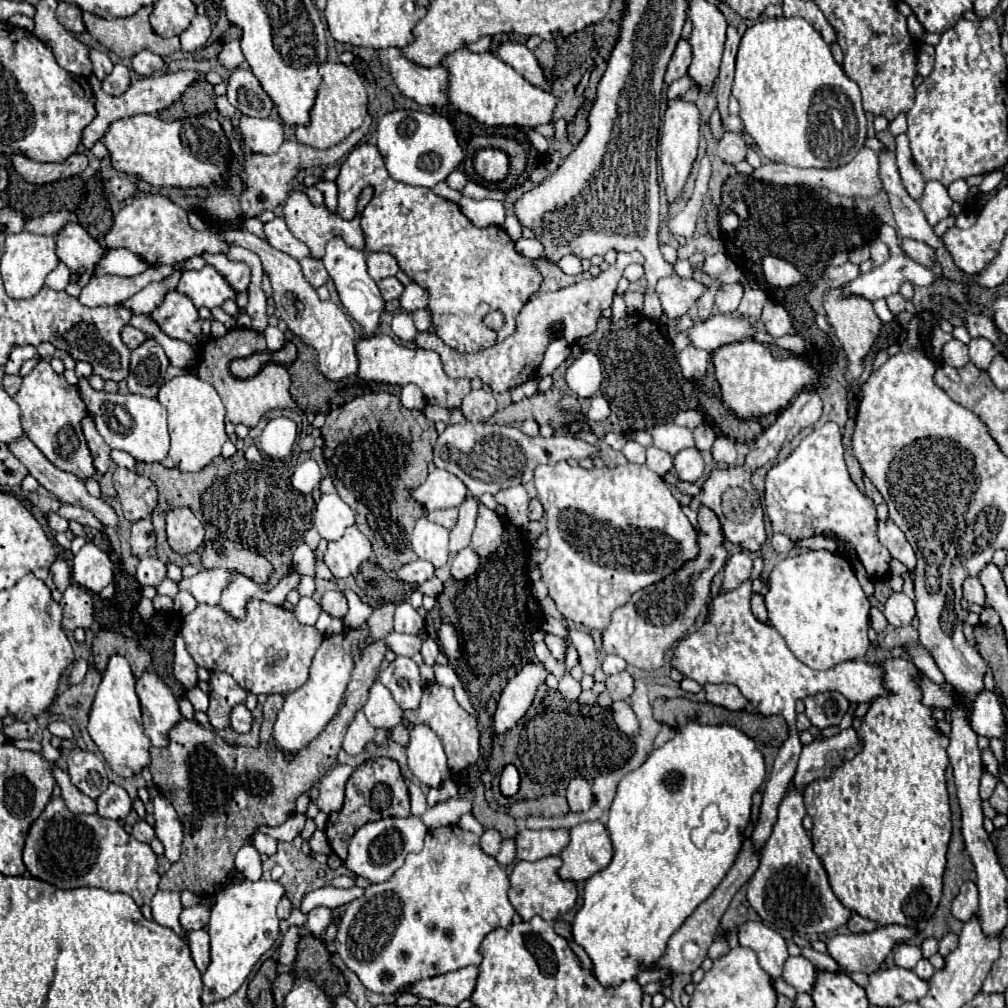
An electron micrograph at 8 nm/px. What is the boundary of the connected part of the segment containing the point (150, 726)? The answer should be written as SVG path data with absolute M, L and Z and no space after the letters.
M143 672L135 682L141 700L143 728L153 746L169 744L169 730L183 718L171 688L153 672Z

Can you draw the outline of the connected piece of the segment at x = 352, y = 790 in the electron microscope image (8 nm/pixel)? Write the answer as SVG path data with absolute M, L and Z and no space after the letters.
M375 758L375 760L367 760L361 766L355 768L355 772L351 774L347 788L345 788L345 802L341 806L339 812L329 814L327 820L327 840L331 850L345 860L347 858L347 844L351 840L351 836L367 822L375 822L387 816L399 816L399 818L407 818L409 812L409 790L407 784L399 772L399 764L391 758Z

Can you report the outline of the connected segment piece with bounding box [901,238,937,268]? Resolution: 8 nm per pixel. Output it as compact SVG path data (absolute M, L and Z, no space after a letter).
M903 238L901 248L903 248L915 262L925 264L927 268L931 268L933 262L937 262L937 256L935 256L933 248L929 248L925 242L917 242L917 240L911 240L911 238Z

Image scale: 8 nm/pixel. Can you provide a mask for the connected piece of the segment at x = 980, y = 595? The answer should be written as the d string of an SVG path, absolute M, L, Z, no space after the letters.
M969 576L965 582L963 582L963 598L971 604L979 604L983 606L985 604L985 590L979 582L977 576Z

